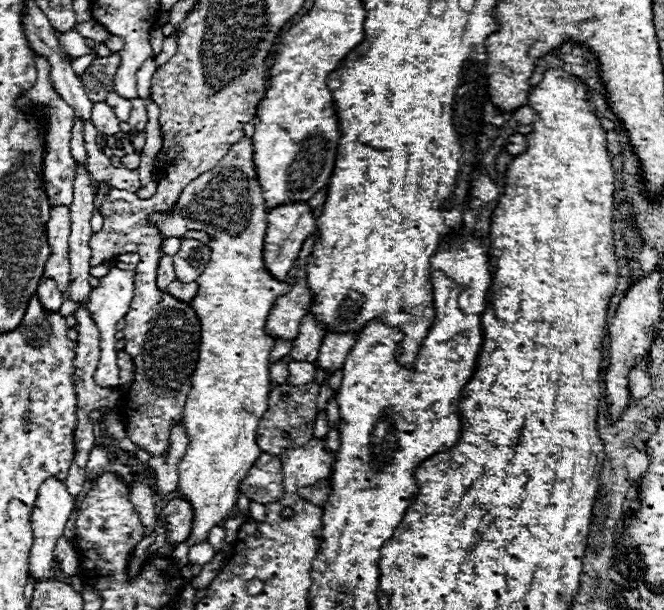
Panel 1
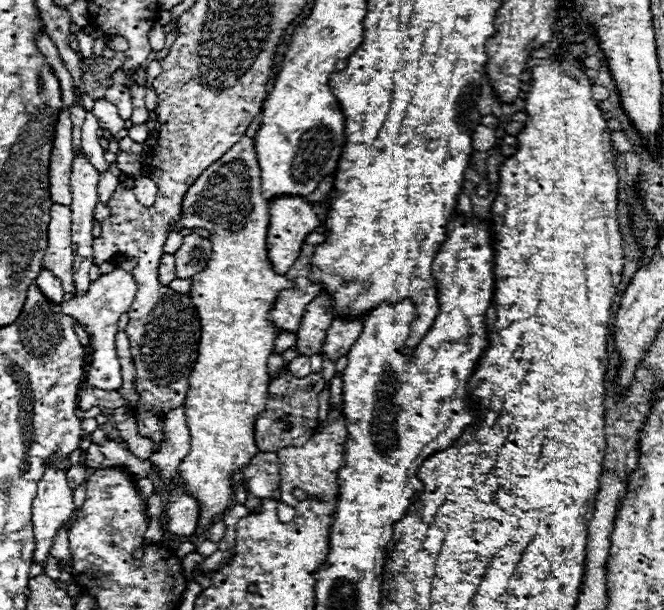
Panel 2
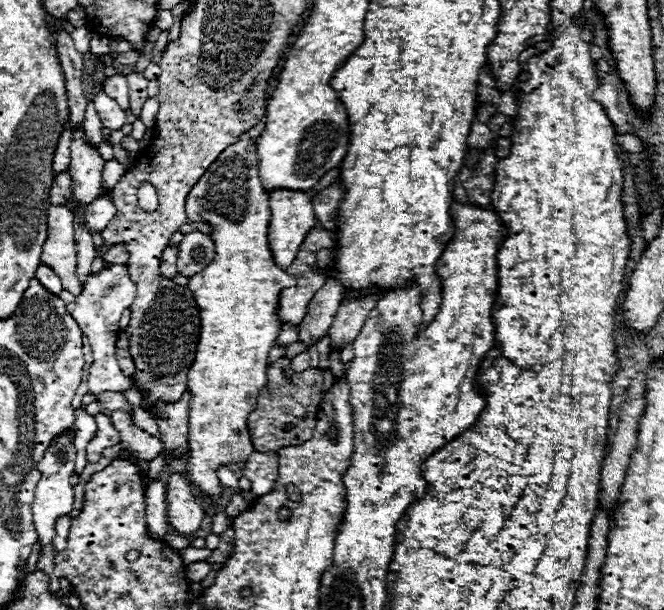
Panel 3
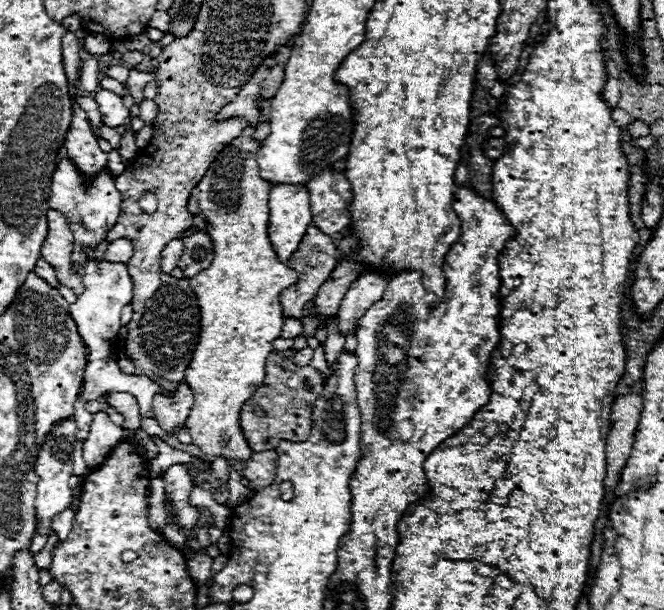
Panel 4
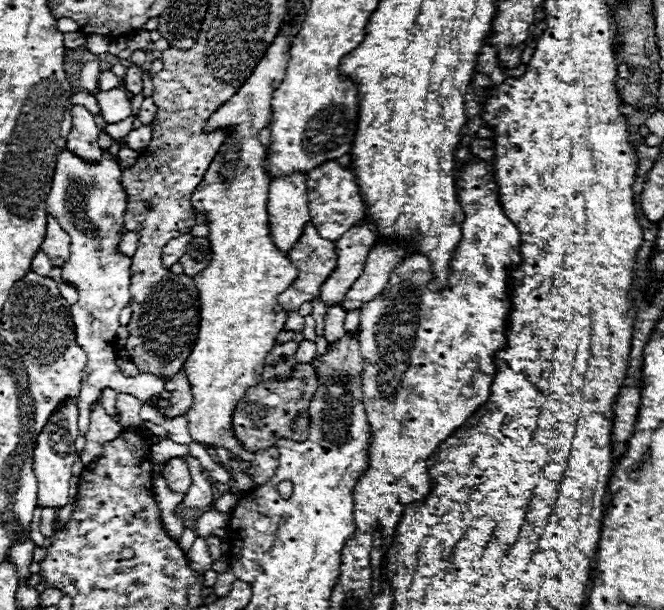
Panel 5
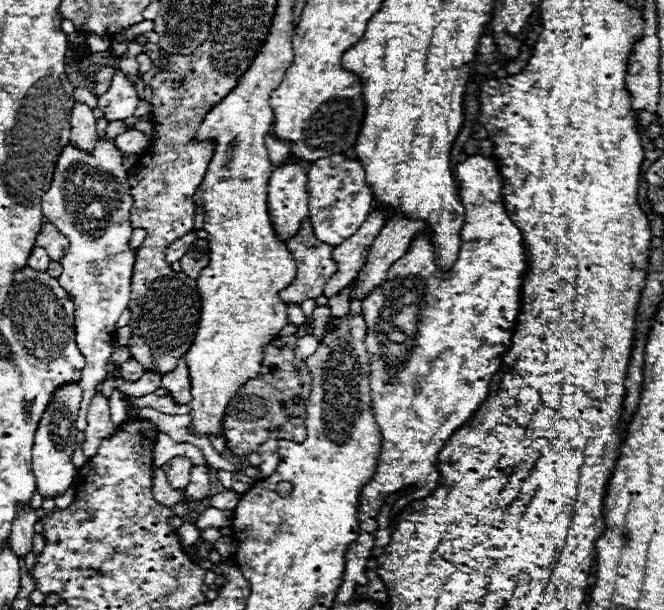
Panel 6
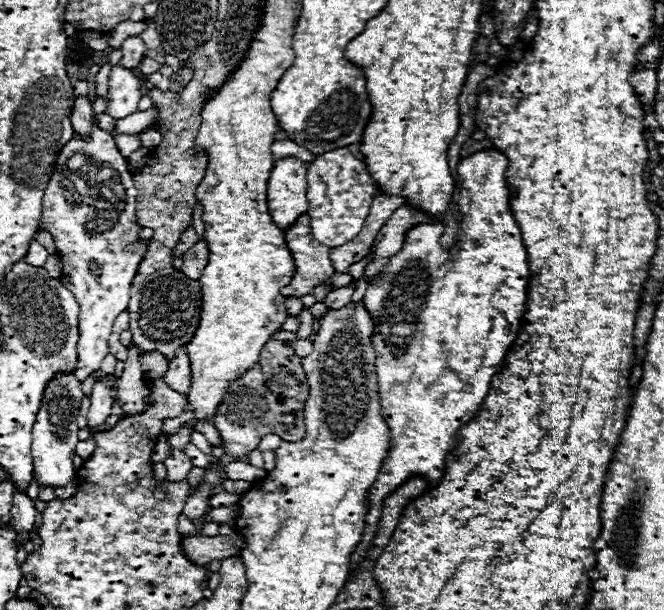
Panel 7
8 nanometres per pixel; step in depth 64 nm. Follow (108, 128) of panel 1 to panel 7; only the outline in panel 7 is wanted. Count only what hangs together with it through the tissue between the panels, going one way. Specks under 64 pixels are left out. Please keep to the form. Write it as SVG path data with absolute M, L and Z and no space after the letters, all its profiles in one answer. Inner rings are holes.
M116 64L110 74L110 92L106 96L108 106L106 112L112 118L126 118L128 114L138 112L140 102L140 84L132 70Z

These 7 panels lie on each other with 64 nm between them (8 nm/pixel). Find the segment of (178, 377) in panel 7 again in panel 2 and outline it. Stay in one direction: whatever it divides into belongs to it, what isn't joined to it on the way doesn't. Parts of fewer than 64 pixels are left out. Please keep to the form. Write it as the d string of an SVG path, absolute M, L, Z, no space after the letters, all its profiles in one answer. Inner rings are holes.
M184 404L180 408L174 408L164 414L164 440L162 448L150 458L150 462L156 466L164 482L170 482L174 478L174 472L182 458L190 450L190 432L186 426L186 412Z

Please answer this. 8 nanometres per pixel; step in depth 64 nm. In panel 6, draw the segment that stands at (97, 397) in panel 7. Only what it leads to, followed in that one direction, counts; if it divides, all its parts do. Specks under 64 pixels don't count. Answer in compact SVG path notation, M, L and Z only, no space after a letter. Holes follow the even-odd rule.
M96 392L96 396L90 404L90 410L88 410L86 440L82 442L84 456L92 458L100 446L100 440L114 434L116 428L118 426L114 426L110 420L110 400L102 392Z

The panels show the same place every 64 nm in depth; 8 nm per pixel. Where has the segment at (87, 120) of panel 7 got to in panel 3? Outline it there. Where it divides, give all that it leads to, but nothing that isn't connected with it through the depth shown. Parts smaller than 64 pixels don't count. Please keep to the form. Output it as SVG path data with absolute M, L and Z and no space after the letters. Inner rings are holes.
M82 126L74 128L70 144L70 174L72 190L80 202L92 202L100 192L104 170L104 158L98 148L92 148L84 140Z

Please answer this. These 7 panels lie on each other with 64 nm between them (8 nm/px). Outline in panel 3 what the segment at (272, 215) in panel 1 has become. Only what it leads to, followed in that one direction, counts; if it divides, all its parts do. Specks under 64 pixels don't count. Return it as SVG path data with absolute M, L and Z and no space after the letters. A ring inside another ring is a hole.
M272 190L269 198L270 204L270 224L268 227L268 241L276 264L282 268L288 268L292 260L296 258L296 252L306 238L308 230L316 226L316 216L312 210L312 200L306 192L300 190Z

